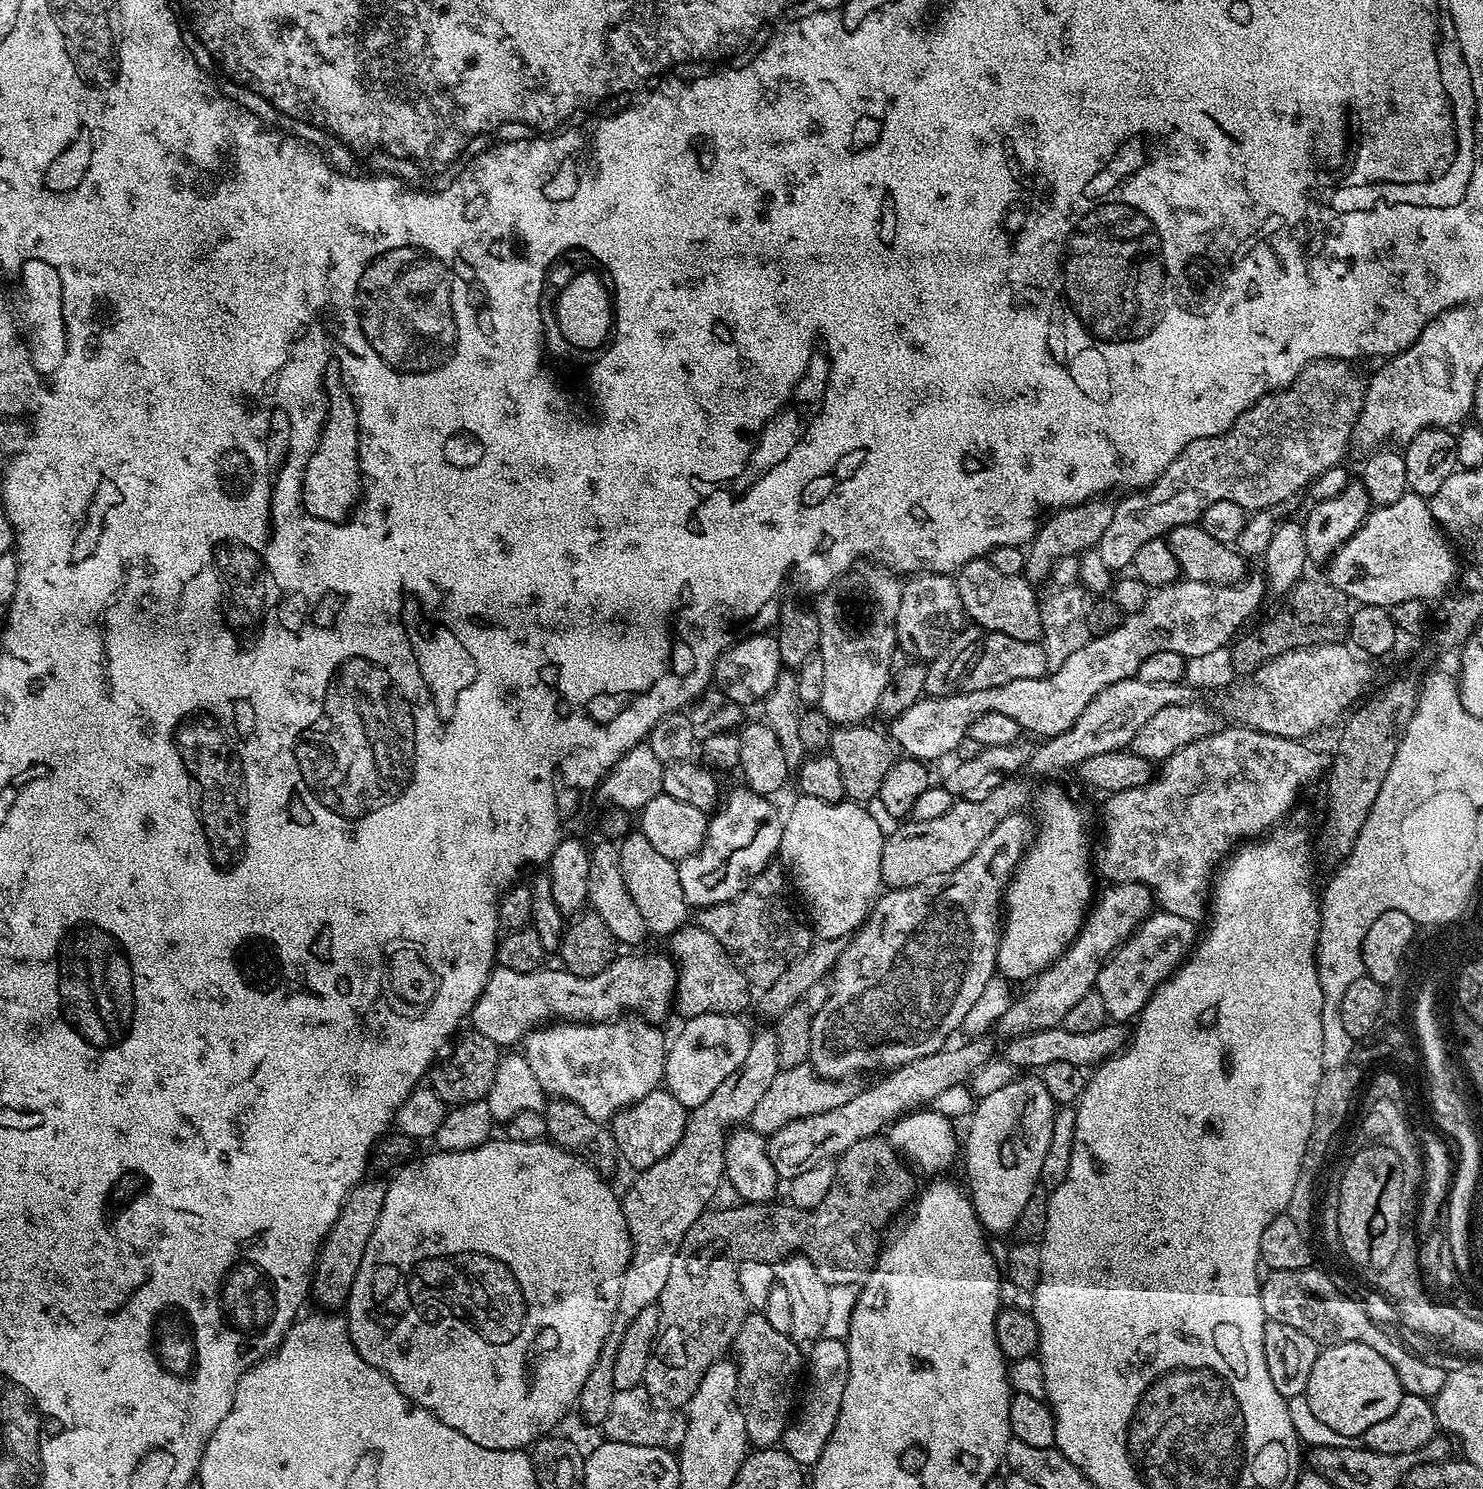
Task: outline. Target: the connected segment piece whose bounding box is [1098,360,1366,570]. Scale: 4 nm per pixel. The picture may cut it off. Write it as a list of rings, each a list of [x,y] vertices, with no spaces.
[[[1315,360],[1312,364],[1307,364],[1298,374],[1298,378],[1293,384],[1287,384],[1285,388],[1281,388],[1278,392],[1272,392],[1268,396],[1263,396],[1258,402],[1254,402],[1254,406],[1250,406],[1250,410],[1246,410],[1236,419],[1226,431],[1217,436],[1210,438],[1198,438],[1194,442],[1190,442],[1190,446],[1186,446],[1186,450],[1182,450],[1182,454],[1178,454],[1178,458],[1174,458],[1174,462],[1170,462],[1170,466],[1166,466],[1166,470],[1161,474],[1153,484],[1149,484],[1143,490],[1133,491],[1125,500],[1117,499],[1115,501],[1116,509],[1114,510],[1114,518],[1110,518],[1110,526],[1106,526],[1106,534],[1102,534],[1098,545],[1098,551],[1101,554],[1102,561],[1105,566],[1111,570],[1117,568],[1126,569],[1133,563],[1136,551],[1143,543],[1150,542],[1152,539],[1167,537],[1168,533],[1178,526],[1186,526],[1187,524],[1195,524],[1201,518],[1206,510],[1210,510],[1210,506],[1214,506],[1214,502],[1238,502],[1238,506],[1242,506],[1245,510],[1272,510],[1283,500],[1291,498],[1295,492],[1302,492],[1314,478],[1318,478],[1318,474],[1322,474],[1322,470],[1330,470],[1337,467],[1341,463],[1340,460],[1347,450],[1348,444],[1353,443],[1352,431],[1356,428],[1356,423],[1360,417],[1362,410],[1362,402],[1364,401],[1364,390],[1366,387],[1366,376],[1359,372],[1355,363],[1347,360]]]

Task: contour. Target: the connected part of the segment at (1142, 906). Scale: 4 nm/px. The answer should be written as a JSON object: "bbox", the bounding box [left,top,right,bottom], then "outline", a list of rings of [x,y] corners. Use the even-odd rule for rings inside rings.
{"bbox":[995,880,1154,1038],"outline":[[[1121,880],[1113,883],[1100,898],[1091,905],[1090,911],[1084,917],[1084,925],[1080,928],[1080,932],[1072,940],[1071,946],[1064,949],[1061,956],[1055,957],[1054,963],[1047,968],[1045,972],[1041,972],[1027,985],[1028,988],[1024,993],[1017,995],[1013,999],[1012,1004],[1006,1010],[1006,1014],[1002,1014],[1002,1018],[996,1022],[995,1031],[1001,1032],[1004,1038],[1013,1036],[1025,1036],[1031,1032],[1040,1030],[1050,1030],[1051,1028],[1061,1027],[1066,1018],[1066,1014],[1074,1007],[1088,992],[1093,991],[1096,987],[1096,979],[1102,970],[1102,966],[1112,957],[1112,953],[1120,949],[1131,937],[1133,932],[1140,927],[1141,922],[1147,920],[1154,911],[1154,897],[1151,888],[1147,888],[1145,884],[1139,884],[1133,880]]]}

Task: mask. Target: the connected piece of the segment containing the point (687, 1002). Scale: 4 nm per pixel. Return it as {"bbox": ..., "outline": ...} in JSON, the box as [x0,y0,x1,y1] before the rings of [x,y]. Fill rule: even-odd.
{"bbox":[675,942,748,1018],"outline":[[[715,942],[700,944],[678,968],[675,1007],[680,1008],[681,1017],[691,1018],[702,1014],[726,1014],[740,1016],[748,1008],[748,979],[742,974],[732,957]]]}

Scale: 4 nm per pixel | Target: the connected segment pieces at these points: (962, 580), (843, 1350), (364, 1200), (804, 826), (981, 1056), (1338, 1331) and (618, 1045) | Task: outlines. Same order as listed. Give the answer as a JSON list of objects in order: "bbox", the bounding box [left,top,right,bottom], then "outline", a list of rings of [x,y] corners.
[{"bbox":[954,559,1043,642],"outline":[[[991,559],[971,560],[960,567],[954,579],[965,617],[985,633],[1007,634],[1021,642],[1037,642],[1043,637],[1040,600],[1031,583],[1023,575],[1011,576],[991,564]]]},{"bbox":[782,1338,850,1466],"outline":[[[821,1338],[811,1345],[809,1352],[812,1352],[806,1356],[809,1388],[802,1392],[804,1405],[801,1408],[799,1405],[782,1441],[784,1452],[790,1454],[790,1458],[794,1458],[794,1462],[801,1466],[814,1465],[818,1458],[822,1458],[822,1450],[826,1450],[826,1442],[830,1442],[830,1434],[834,1434],[834,1422],[838,1422],[838,1410],[842,1410],[842,1394],[846,1394],[846,1378],[850,1374],[848,1346],[843,1339]]]},{"bbox":[310,1178,388,1310],"outline":[[[365,1178],[352,1187],[334,1226],[320,1245],[316,1266],[312,1270],[310,1296],[313,1301],[316,1299],[320,1303],[317,1305],[321,1309],[340,1310],[348,1303],[348,1295],[354,1286],[354,1278],[358,1278],[358,1266],[362,1266],[370,1234],[374,1234],[374,1226],[378,1226],[378,1218],[382,1214],[388,1185],[383,1179],[380,1180]]]},{"bbox":[779,795,881,940],"outline":[[[797,795],[795,799],[788,816],[786,812],[783,817],[784,829],[780,839],[779,859],[785,860],[783,863],[790,873],[791,883],[799,899],[801,901],[804,899],[808,903],[808,912],[812,915],[810,924],[815,935],[822,940],[844,940],[859,929],[872,910],[874,903],[874,895],[872,896],[874,844],[872,848],[872,840],[881,839],[880,824],[864,809],[867,807],[856,802],[835,804],[834,802],[822,802],[822,798],[802,795]]]},{"bbox":[766,1038,994,1182],"outline":[[[972,1038],[967,1042],[969,1044],[960,1044],[957,1048],[948,1046],[926,1058],[918,1058],[901,1068],[895,1068],[883,1075],[886,1077],[877,1084],[870,1085],[865,1092],[860,1092],[857,1096],[849,1095],[842,1106],[826,1110],[822,1114],[792,1120],[782,1126],[782,1130],[771,1133],[766,1140],[768,1153],[781,1181],[791,1182],[798,1174],[814,1170],[814,1166],[835,1161],[854,1142],[881,1135],[900,1117],[931,1105],[938,1098],[938,1094],[950,1090],[950,1086],[971,1081],[975,1072],[991,1062],[994,1052],[988,1038]]]},{"bbox":[1260,1266,1449,1398],"outline":[[[1316,1266],[1302,1270],[1269,1271],[1263,1277],[1260,1286],[1262,1310],[1265,1317],[1274,1322],[1286,1322],[1286,1326],[1294,1326],[1302,1330],[1302,1334],[1310,1334],[1314,1342],[1321,1346],[1358,1342],[1370,1346],[1370,1350],[1378,1350],[1400,1379],[1405,1393],[1409,1396],[1427,1396],[1435,1398],[1446,1386],[1449,1369],[1440,1364],[1431,1364],[1412,1352],[1407,1352],[1396,1340],[1391,1340],[1378,1325],[1372,1321],[1372,1316],[1356,1300],[1351,1300],[1330,1277],[1319,1272]]]},{"bbox":[522,1018,666,1122],"outline":[[[617,1018],[602,1024],[556,1022],[543,1030],[529,1032],[522,1041],[522,1055],[549,1097],[574,1102],[574,1106],[582,1106],[590,1118],[608,1122],[617,1112],[638,1103],[651,1091],[661,1087],[666,1040],[664,1044],[664,1036],[656,1028],[659,1027],[655,1023],[643,1018]]]}]

